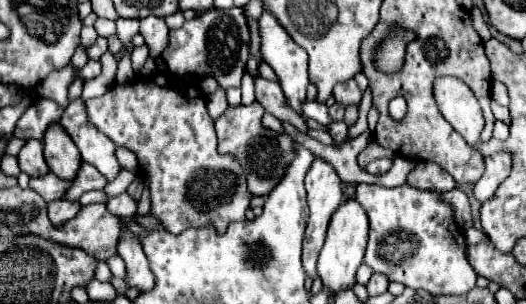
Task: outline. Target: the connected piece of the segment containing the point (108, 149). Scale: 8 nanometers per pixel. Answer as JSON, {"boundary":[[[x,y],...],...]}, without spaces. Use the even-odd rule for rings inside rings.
{"boundary":[[[82,99],[72,101],[64,109],[60,125],[72,137],[76,147],[80,149],[82,159],[86,163],[92,163],[104,175],[104,179],[110,183],[120,173],[120,165],[118,165],[116,155],[114,155],[116,145],[110,143],[110,139],[106,139],[106,135],[94,131],[94,127],[90,127],[90,123],[86,123],[84,109],[86,107],[84,107]]]}

